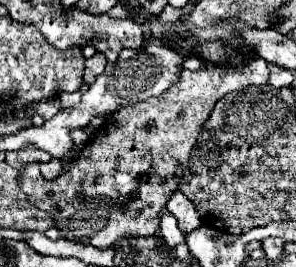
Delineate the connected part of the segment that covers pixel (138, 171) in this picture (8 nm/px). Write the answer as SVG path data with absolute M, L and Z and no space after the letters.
M252 59L240 67L204 67L200 71L184 71L180 75L180 85L168 89L164 97L152 97L152 101L142 101L132 109L118 109L112 113L112 117L106 117L102 127L86 143L80 157L58 179L44 179L40 175L38 163L24 165L18 179L20 189L28 195L28 201L32 205L46 211L54 219L54 225L60 229L64 239L106 249L120 241L124 235L152 237L158 233L160 219L166 213L166 203L178 189L178 181L188 169L190 153L216 101L230 91L268 83L268 73L268 63L264 59Z

